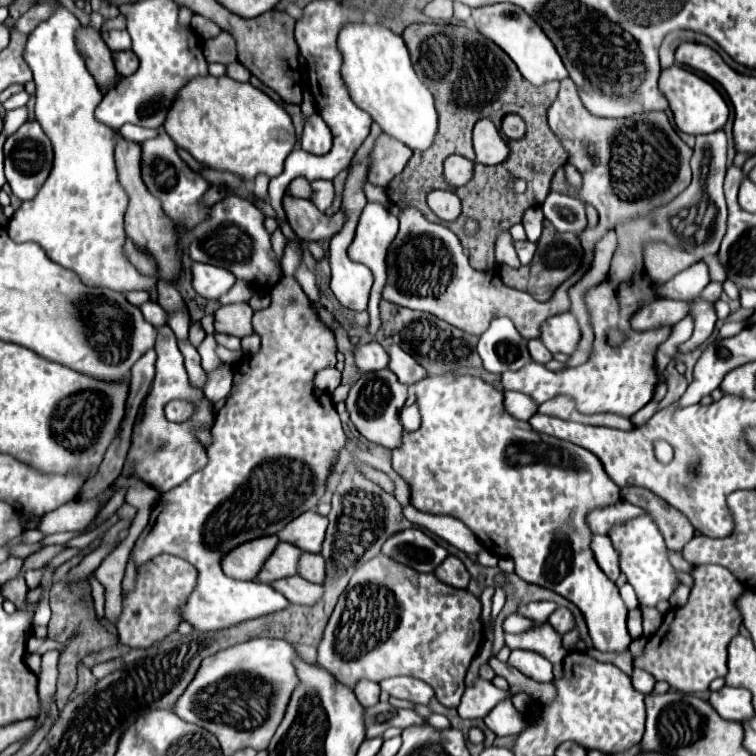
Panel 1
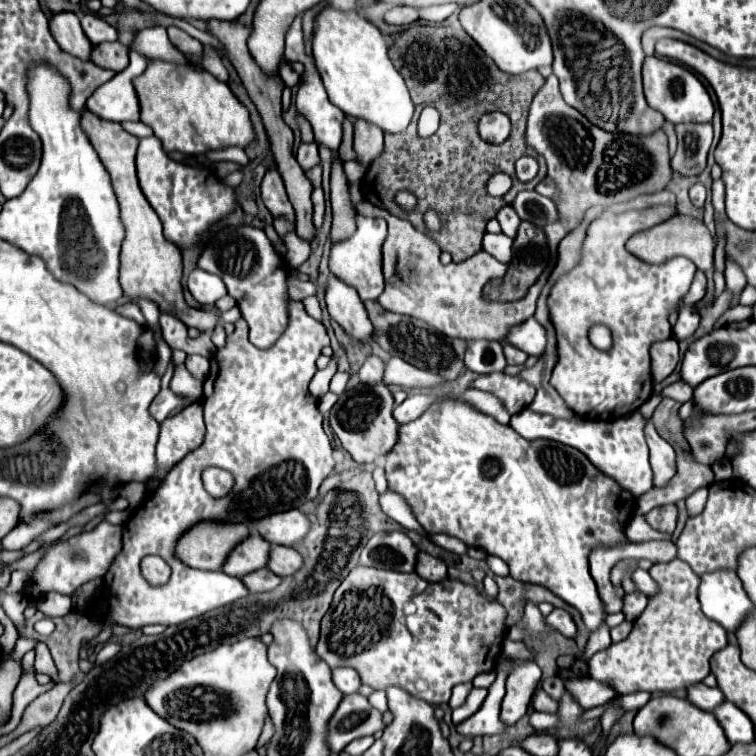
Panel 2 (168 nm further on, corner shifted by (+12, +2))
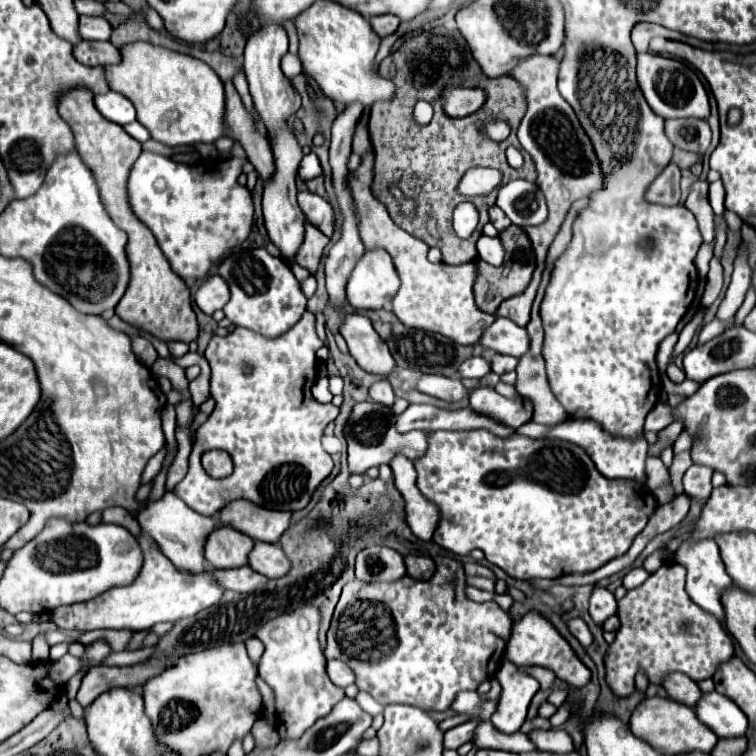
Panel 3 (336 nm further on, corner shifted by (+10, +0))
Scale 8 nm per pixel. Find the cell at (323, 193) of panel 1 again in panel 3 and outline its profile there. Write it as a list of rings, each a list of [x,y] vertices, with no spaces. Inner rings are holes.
[[[302,190],[298,192],[298,204],[302,208],[302,212],[306,214],[308,222],[312,222],[322,234],[326,234],[328,238],[334,232],[334,210],[332,206],[318,194]]]

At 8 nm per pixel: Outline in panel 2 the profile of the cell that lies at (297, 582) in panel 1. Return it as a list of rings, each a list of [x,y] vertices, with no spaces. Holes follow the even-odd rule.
[[[268,568],[250,572],[248,576],[242,576],[240,580],[242,580],[242,584],[250,592],[270,592],[270,590],[274,590],[282,582],[282,578],[280,576],[274,576],[274,572],[270,572]]]

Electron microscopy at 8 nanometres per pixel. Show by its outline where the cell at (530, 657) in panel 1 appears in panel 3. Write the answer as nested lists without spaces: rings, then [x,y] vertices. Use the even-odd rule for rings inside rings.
[[[504,660],[496,678],[502,686],[502,692],[498,708],[492,714],[492,724],[506,734],[518,732],[526,720],[528,704],[532,696],[538,692],[540,684],[536,678],[518,672],[516,666],[508,660]]]

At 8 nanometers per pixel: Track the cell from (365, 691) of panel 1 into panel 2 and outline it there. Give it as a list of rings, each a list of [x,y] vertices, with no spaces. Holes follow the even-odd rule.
[[[334,668],[332,680],[342,694],[354,694],[354,692],[358,692],[358,688],[362,684],[358,672],[352,670],[352,668]]]

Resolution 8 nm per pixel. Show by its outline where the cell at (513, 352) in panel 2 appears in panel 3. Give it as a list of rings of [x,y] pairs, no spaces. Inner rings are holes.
[[[494,354],[490,358],[490,364],[492,364],[492,372],[496,372],[496,374],[502,376],[506,372],[512,372],[518,366],[518,358],[506,356],[506,354]]]

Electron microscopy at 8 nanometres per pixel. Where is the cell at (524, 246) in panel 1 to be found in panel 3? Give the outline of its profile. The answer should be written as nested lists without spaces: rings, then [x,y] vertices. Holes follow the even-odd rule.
[[[480,236],[478,238],[478,258],[492,264],[492,266],[500,266],[504,262],[504,246],[498,238],[490,238],[490,236]]]

